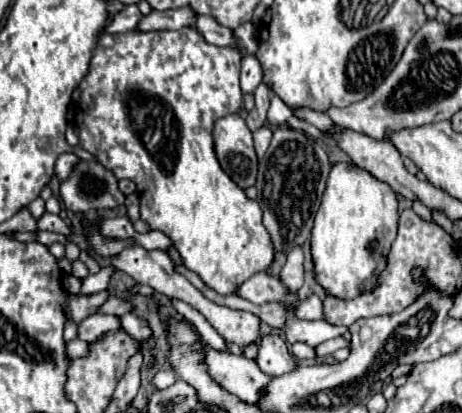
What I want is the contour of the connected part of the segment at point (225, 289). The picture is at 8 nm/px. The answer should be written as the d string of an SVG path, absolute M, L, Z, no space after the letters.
M193 27L101 35L89 63L89 73L79 83L81 101L75 115L81 147L95 155L117 179L127 177L137 185L141 219L169 235L183 265L195 271L219 295L237 293L239 283L245 283L259 271L267 273L275 259L271 235L261 221L261 207L221 171L213 151L213 121L237 113L243 103L239 65L239 51L205 43Z

